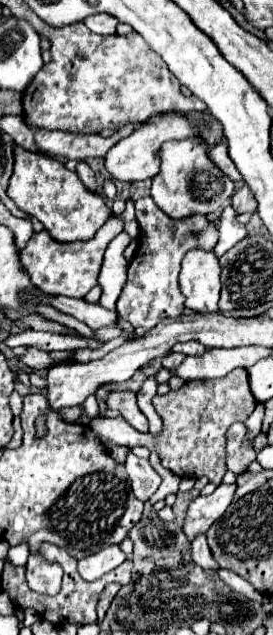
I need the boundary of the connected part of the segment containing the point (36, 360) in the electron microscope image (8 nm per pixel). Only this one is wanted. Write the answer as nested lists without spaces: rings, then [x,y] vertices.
[[[27,347],[27,351],[19,357],[19,361],[21,361],[23,365],[27,365],[29,369],[41,371],[41,369],[49,369],[49,367],[53,367],[53,365],[57,365],[57,363],[69,363],[71,357],[69,357],[69,359],[55,359],[55,361],[53,361],[47,351],[41,351],[41,349],[37,349],[37,347]]]

